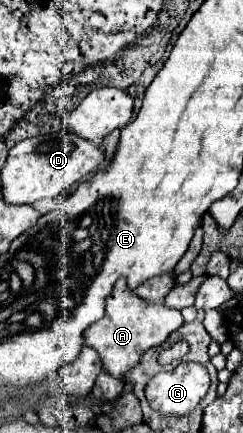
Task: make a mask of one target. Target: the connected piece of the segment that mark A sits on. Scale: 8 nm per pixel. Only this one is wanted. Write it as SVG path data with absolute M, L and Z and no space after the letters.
M119 278L107 298L105 316L85 330L85 344L99 352L105 372L115 378L123 378L125 372L139 364L143 352L161 346L179 326L183 326L183 316L179 310L165 306L165 302L141 302L141 298L127 286L127 282Z

